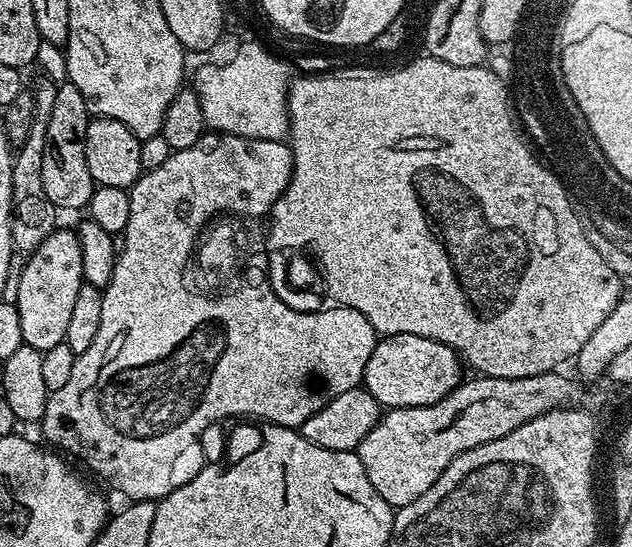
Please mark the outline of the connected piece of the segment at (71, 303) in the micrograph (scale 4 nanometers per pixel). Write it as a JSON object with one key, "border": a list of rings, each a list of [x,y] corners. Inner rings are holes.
{"border":[[[64,226],[58,227],[29,253],[29,261],[23,266],[16,306],[24,344],[40,352],[64,344],[71,309],[75,307],[75,298],[83,281],[81,238],[76,231],[68,232]]]}

